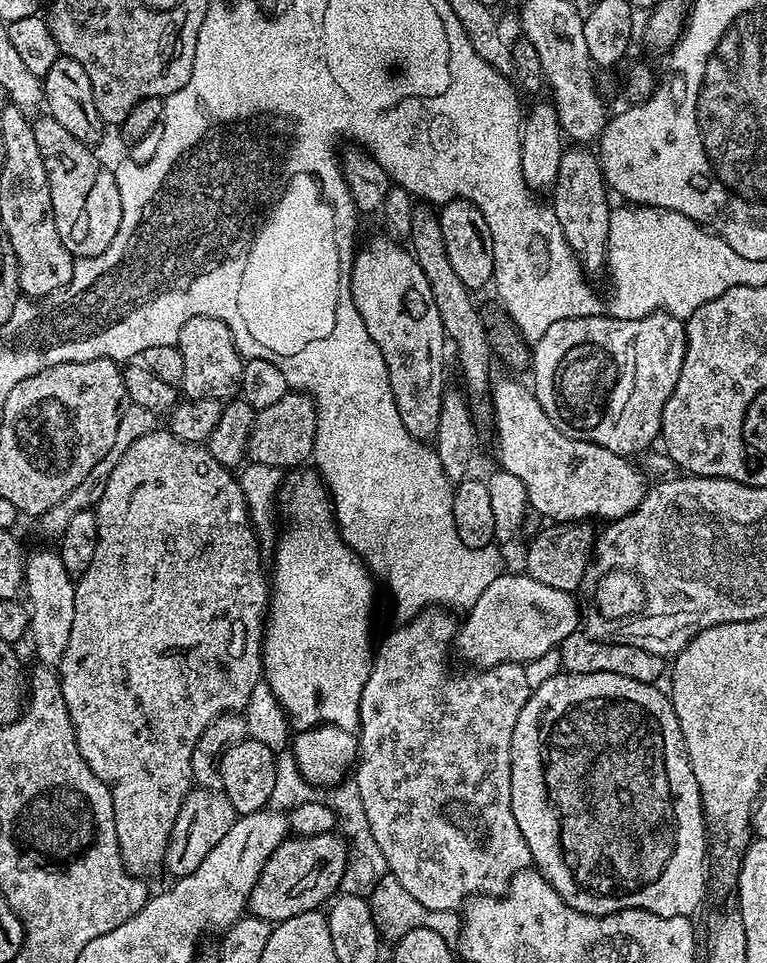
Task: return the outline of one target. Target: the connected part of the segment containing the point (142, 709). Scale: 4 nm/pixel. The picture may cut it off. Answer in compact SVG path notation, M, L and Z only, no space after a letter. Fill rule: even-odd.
M157 430L146 434L146 438L138 438L122 454L122 458L117 462L108 473L106 490L102 490L102 498L96 504L94 509L98 518L98 550L94 550L94 558L90 561L90 566L79 573L75 581L76 589L74 590L74 626L70 629L70 642L66 646L66 654L62 654L58 665L58 675L60 678L60 689L62 698L66 698L66 710L70 714L70 722L74 726L74 738L78 742L78 754L86 758L86 766L102 778L102 782L110 790L110 798L114 802L114 830L118 830L118 850L122 854L122 860L126 870L134 876L141 878L147 877L147 872L161 871L166 854L166 846L170 842L170 830L178 818L178 810L186 798L186 794L191 792L194 783L191 774L192 759L194 758L194 746L198 746L198 738L202 738L202 730L214 722L214 718L223 716L225 712L243 713L250 699L250 694L256 683L262 680L264 670L264 621L268 614L268 598L270 595L270 580L266 575L266 568L260 561L259 544L255 538L255 530L249 523L248 506L246 498L243 496L243 490L240 488L240 481L229 469L223 468L214 457L208 452L207 447L203 444L191 444L182 438L178 438L171 430Z

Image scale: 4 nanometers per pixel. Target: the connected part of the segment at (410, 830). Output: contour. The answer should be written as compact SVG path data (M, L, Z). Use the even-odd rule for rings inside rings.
M433 606L425 608L410 620L405 620L396 628L384 641L379 641L378 647L375 649L372 657L372 669L370 670L370 678L366 678L366 686L362 686L362 698L360 699L360 747L358 749L358 759L354 765L354 776L356 772L356 780L354 786L358 790L358 794L362 794L362 806L366 806L366 824L370 826L370 833L374 836L374 841L378 842L378 847L385 855L388 863L388 871L390 875L402 884L404 890L416 898L422 906L428 907L432 911L459 909L464 901L474 896L502 896L507 892L510 882L518 873L525 871L532 864L532 855L530 854L530 846L526 846L526 838L522 838L522 830L518 830L518 822L514 818L514 810L512 809L512 795L510 794L510 778L512 777L512 739L514 738L514 726L518 726L518 714L522 714L522 706L526 706L528 701L528 693L530 691L526 682L526 670L524 664L499 664L493 668L481 668L479 670L464 670L468 672L452 672L452 668L448 665L448 655L451 657L454 652L454 641L458 631L457 621L452 621L447 616L449 613L443 607Z

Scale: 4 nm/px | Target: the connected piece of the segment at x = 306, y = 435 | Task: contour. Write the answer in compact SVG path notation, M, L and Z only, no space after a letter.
M289 390L274 406L259 409L248 439L247 459L254 463L296 470L309 463L316 437L316 401L306 392Z

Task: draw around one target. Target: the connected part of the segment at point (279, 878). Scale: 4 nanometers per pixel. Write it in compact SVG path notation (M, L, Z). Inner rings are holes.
M331 832L317 836L293 835L282 841L278 850L274 850L274 854L270 854L266 866L262 866L262 874L258 874L258 882L254 882L254 888L250 890L247 911L253 916L273 922L317 911L325 901L337 895L343 871L347 866L348 849L349 845L344 837Z

